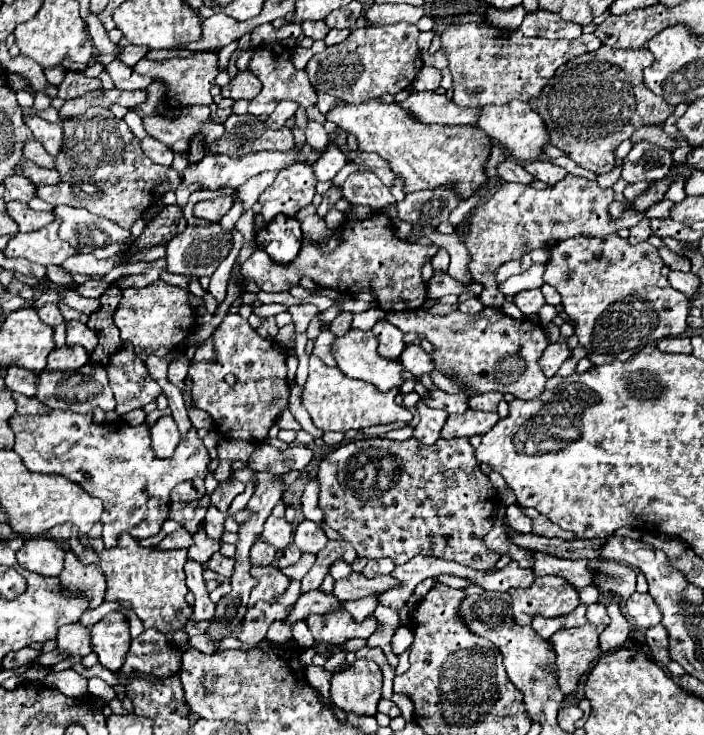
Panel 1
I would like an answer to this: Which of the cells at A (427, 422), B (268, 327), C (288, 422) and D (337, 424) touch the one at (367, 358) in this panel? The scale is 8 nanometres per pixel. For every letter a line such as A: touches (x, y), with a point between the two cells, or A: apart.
A: apart
B: apart
C: apart
D: touches (364, 380)

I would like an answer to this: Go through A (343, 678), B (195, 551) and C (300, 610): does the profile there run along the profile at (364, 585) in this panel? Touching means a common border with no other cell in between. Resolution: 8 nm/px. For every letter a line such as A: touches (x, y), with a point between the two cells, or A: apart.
A: apart
B: apart
C: touches (336, 597)

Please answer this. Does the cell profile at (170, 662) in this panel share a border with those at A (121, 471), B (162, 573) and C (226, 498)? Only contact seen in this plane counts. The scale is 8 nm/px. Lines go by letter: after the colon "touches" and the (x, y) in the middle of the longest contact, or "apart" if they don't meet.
A: apart
B: touches (166, 637)
C: apart

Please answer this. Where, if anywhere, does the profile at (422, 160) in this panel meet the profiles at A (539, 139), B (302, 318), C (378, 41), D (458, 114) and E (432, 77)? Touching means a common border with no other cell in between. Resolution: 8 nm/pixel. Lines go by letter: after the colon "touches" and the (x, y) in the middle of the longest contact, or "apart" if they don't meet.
A: touches (484, 133)
B: apart
C: touches (357, 102)
D: touches (431, 123)
E: apart

